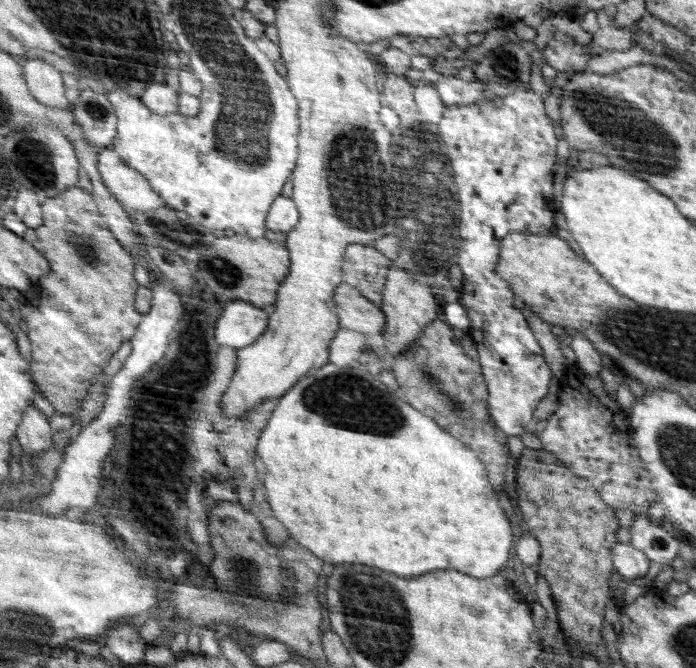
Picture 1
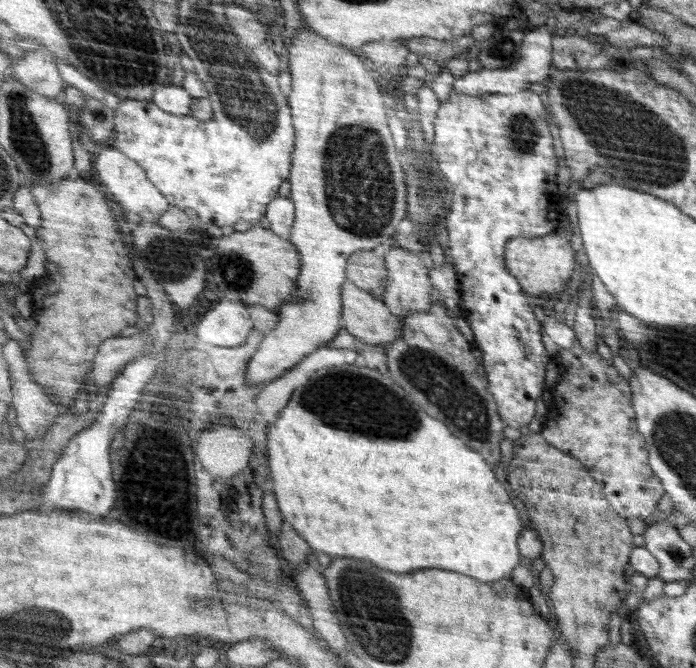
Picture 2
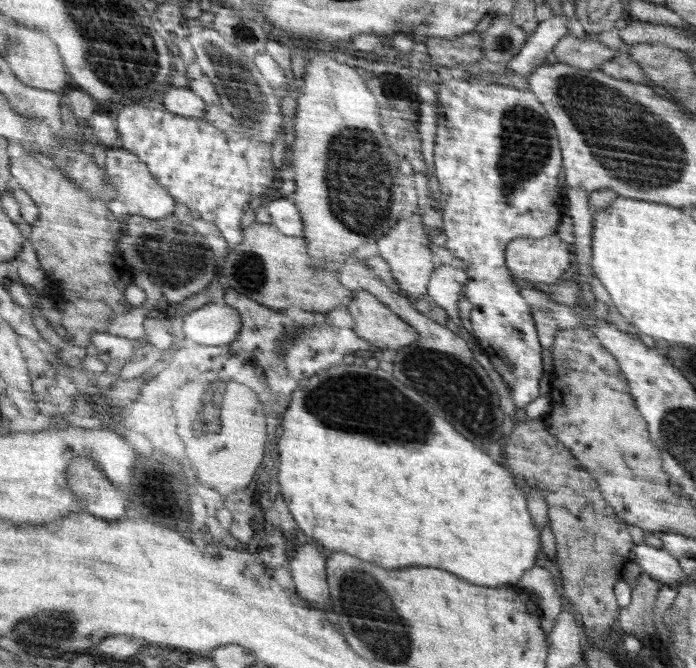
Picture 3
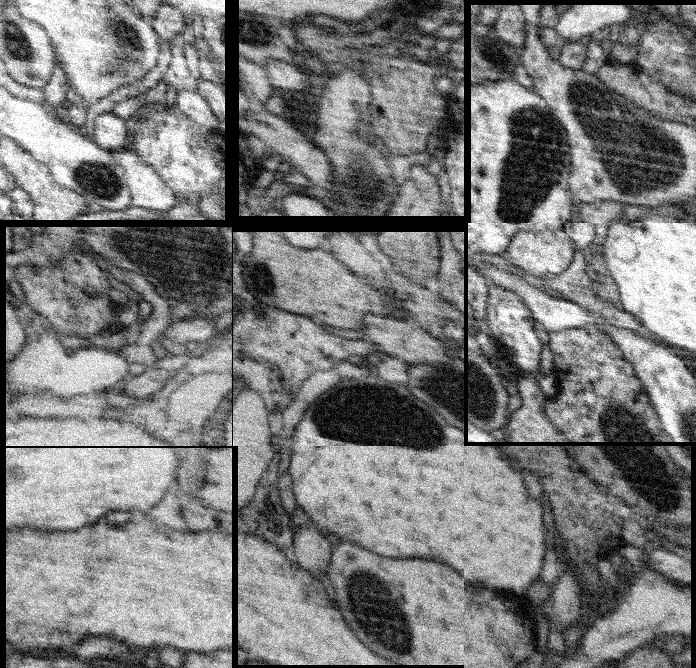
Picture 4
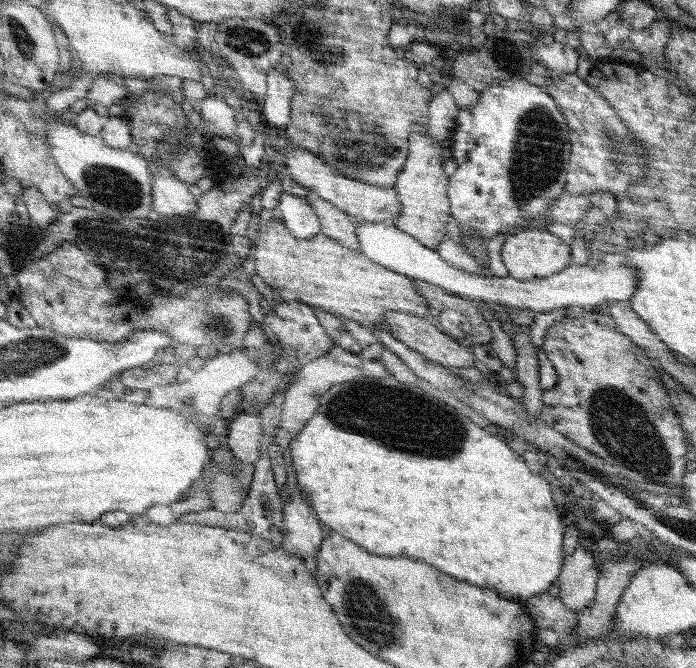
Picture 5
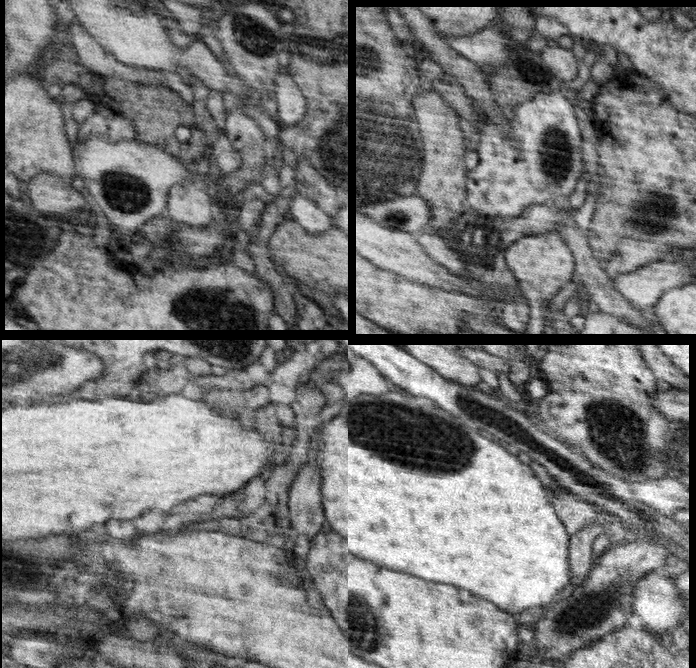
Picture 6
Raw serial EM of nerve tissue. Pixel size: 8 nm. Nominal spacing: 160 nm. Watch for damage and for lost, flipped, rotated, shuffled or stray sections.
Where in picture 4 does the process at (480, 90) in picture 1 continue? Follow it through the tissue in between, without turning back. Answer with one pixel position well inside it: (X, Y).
(587, 16)

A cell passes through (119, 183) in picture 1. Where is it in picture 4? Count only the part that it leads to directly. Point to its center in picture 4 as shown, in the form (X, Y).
(146, 190)

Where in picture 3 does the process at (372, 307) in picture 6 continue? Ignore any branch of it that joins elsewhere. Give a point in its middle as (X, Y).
(274, 269)

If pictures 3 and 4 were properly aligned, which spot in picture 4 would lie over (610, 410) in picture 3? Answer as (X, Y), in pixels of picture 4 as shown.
(614, 406)

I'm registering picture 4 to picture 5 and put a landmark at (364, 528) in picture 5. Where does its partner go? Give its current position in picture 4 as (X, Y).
(370, 524)

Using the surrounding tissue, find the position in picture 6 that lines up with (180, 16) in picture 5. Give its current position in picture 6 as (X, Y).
(184, 12)

